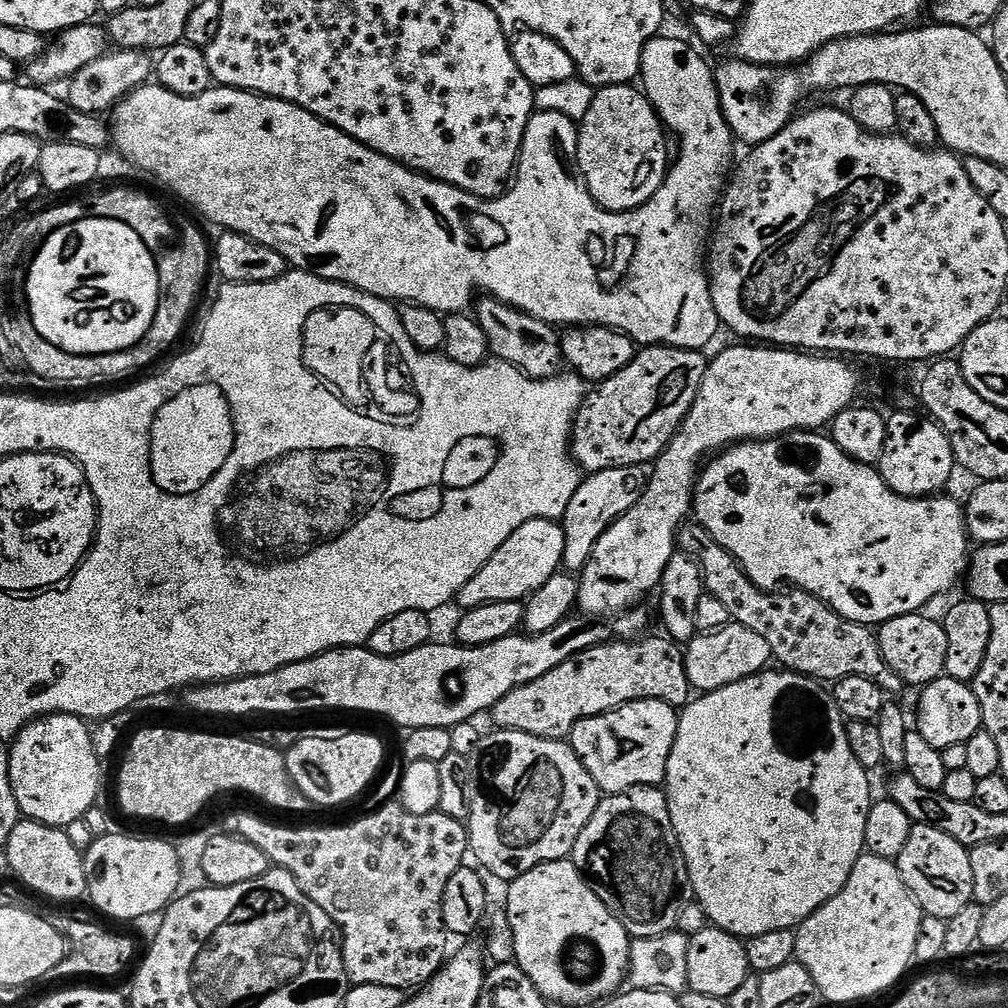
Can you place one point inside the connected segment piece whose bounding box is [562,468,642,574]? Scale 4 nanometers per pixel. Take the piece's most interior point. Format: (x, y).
(602, 497)

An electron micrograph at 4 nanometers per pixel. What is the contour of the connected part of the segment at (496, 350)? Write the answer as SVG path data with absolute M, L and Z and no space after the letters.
M484 298L474 308L474 315L488 340L488 351L497 360L513 364L519 372L524 372L531 380L545 380L557 375L562 368L560 339L555 327L530 314L511 308L500 300Z

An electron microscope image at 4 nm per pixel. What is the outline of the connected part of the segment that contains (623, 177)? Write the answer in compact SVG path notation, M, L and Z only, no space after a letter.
M615 84L599 89L595 93L590 108L578 122L578 150L576 163L588 193L594 202L608 212L629 212L645 204L662 186L670 167L668 144L664 141L666 129L660 117L652 108L648 97L639 87L632 84Z

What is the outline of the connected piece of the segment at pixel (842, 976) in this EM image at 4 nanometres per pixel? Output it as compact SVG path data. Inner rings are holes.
M862 855L858 858L858 862L854 862L854 870L850 870L850 878L846 878L846 886L842 886L842 890L838 890L838 894L834 894L830 902L826 902L818 911L810 914L810 918L806 918L799 928L795 929L796 960L802 966L806 966L806 970L810 970L810 978L814 978L820 995L825 1001L833 1000L836 1004L852 1004L855 1000L868 1000L871 996L876 996L879 992L894 987L907 974L908 967L913 967L916 959L914 945L918 942L918 926L922 926L923 917L924 913L921 912L916 899L910 894L906 882L902 882L902 874L896 869L895 863L886 858Z

